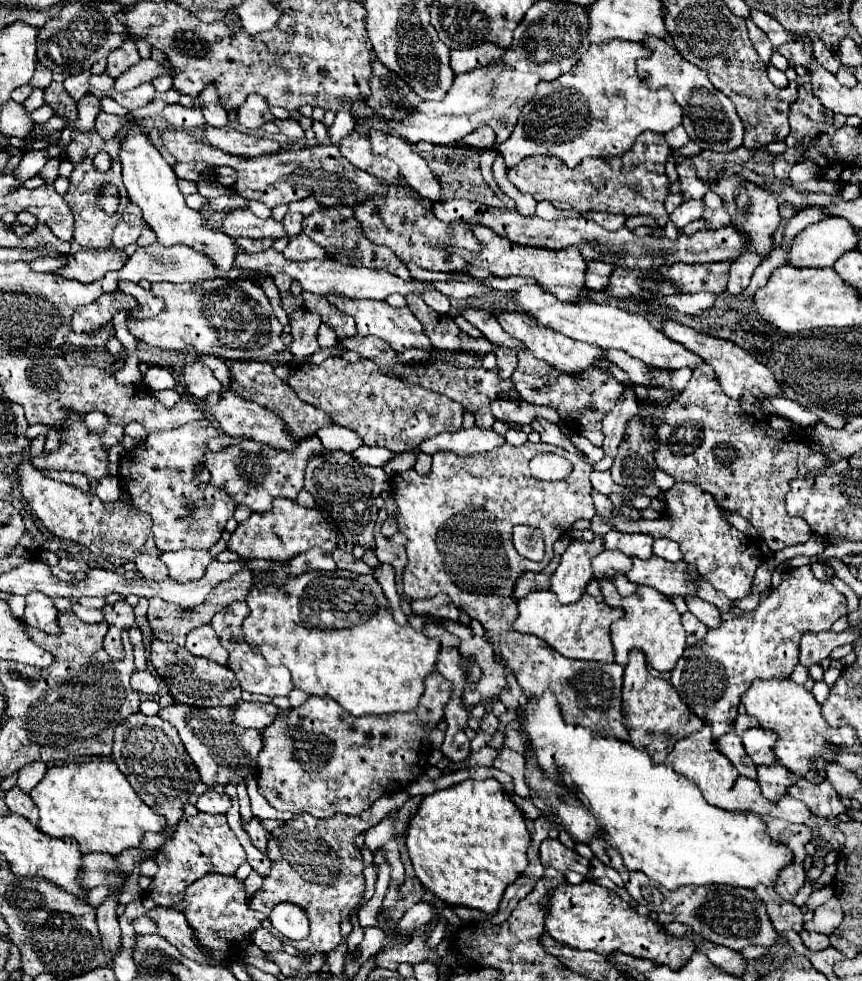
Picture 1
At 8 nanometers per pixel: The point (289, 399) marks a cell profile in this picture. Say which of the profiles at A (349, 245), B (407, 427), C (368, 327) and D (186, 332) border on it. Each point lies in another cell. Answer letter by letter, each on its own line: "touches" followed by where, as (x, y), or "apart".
A: apart
B: touches (304, 401)
C: apart
D: touches (250, 359)

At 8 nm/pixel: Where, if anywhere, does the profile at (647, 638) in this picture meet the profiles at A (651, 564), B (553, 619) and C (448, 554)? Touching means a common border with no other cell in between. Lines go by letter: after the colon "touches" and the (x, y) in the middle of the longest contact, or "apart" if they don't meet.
A: touches (655, 589)
B: touches (611, 624)
C: touches (619, 664)

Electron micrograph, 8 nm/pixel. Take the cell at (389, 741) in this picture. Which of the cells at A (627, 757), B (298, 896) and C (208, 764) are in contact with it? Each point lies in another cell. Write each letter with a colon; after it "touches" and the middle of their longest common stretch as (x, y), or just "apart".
A: apart
B: touches (350, 814)
C: touches (259, 752)

